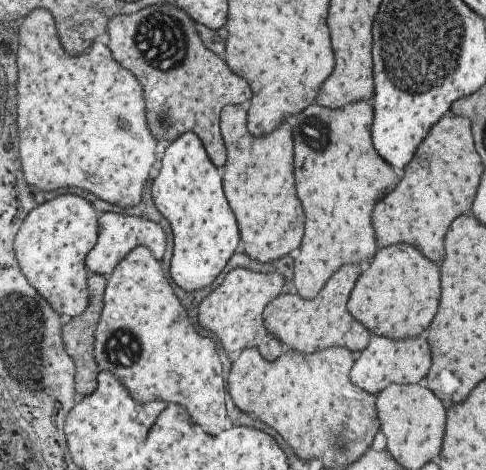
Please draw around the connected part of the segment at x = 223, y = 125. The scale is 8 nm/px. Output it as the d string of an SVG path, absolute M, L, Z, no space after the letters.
M226 105L222 107L219 115L219 131L226 145L226 163L220 171L224 183L224 197L236 217L240 239L242 239L242 249L246 255L250 255L252 261L258 263L268 263L272 259L278 259L298 247L300 237L302 237L302 207L296 199L294 191L294 179L292 179L292 131L290 125L280 123L270 135L264 137L252 137L246 129L244 121L244 111L238 105Z

